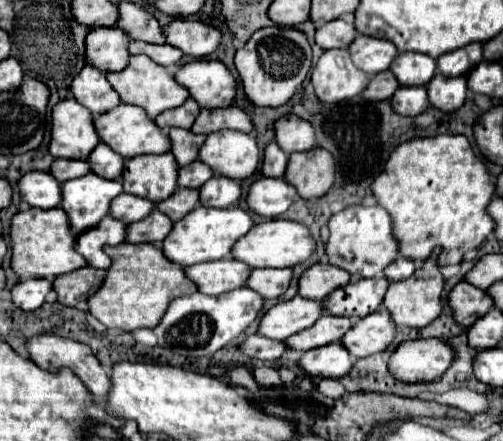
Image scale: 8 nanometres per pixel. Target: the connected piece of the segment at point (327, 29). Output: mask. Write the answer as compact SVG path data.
M331 20L331 22L325 22L317 28L317 34L315 34L315 42L323 48L323 50L329 50L329 48L347 48L353 38L357 36L357 28L355 24L351 22L345 22L345 20Z

